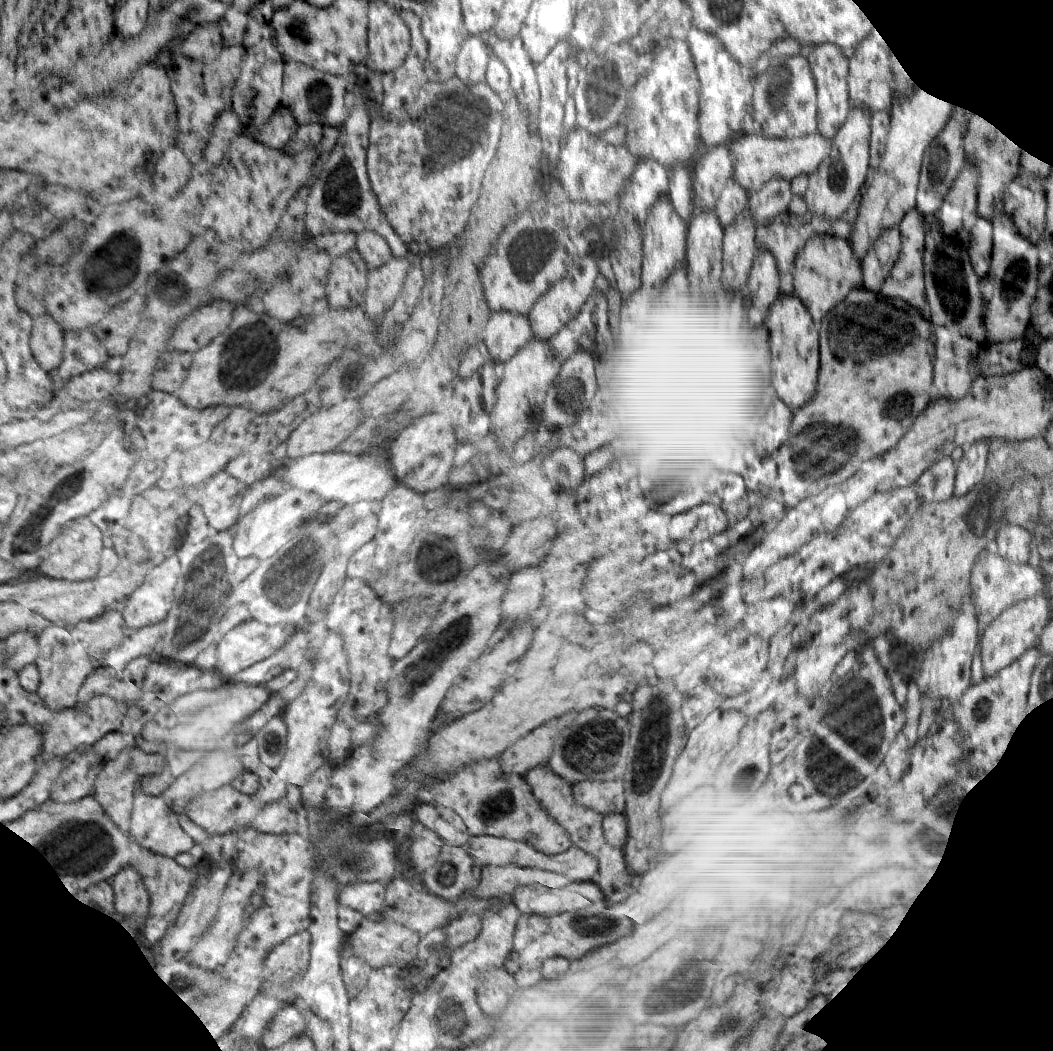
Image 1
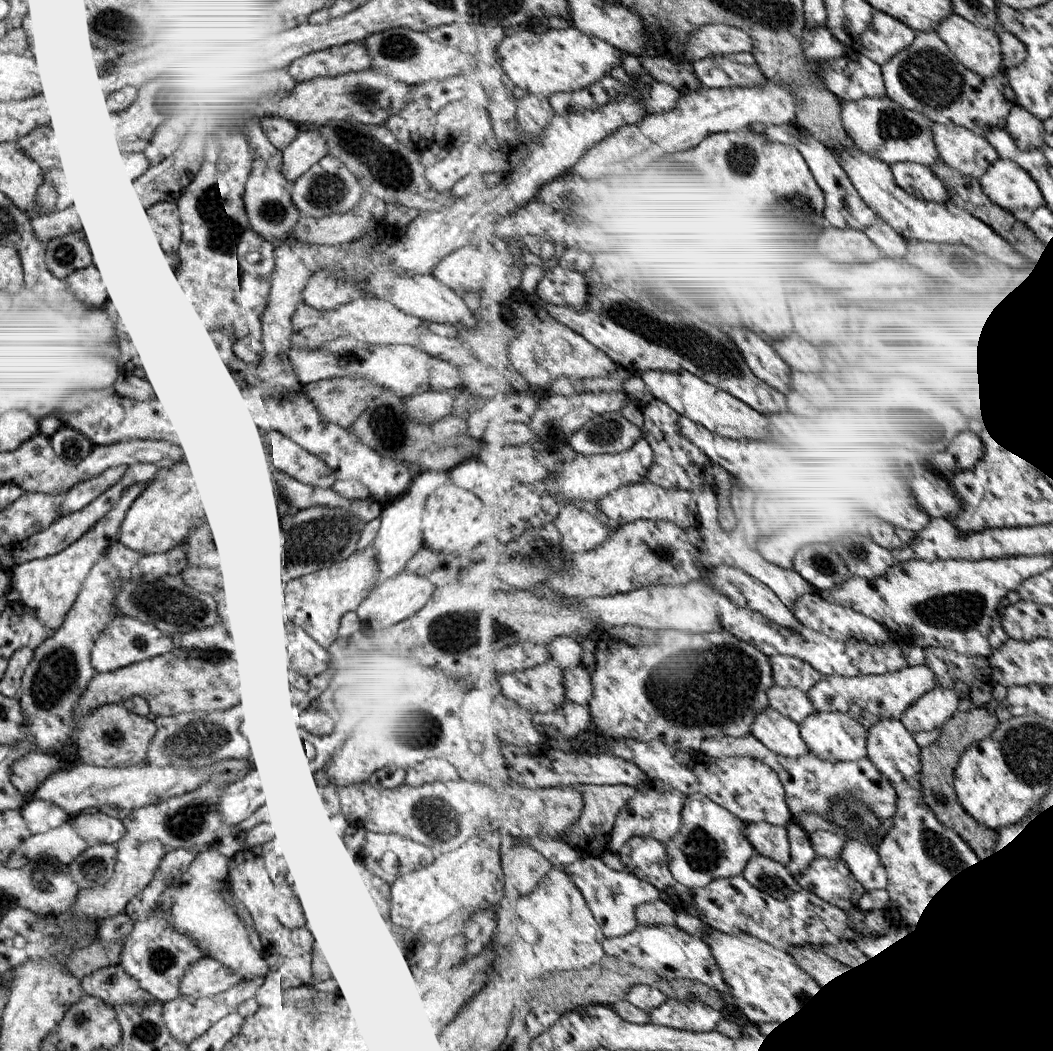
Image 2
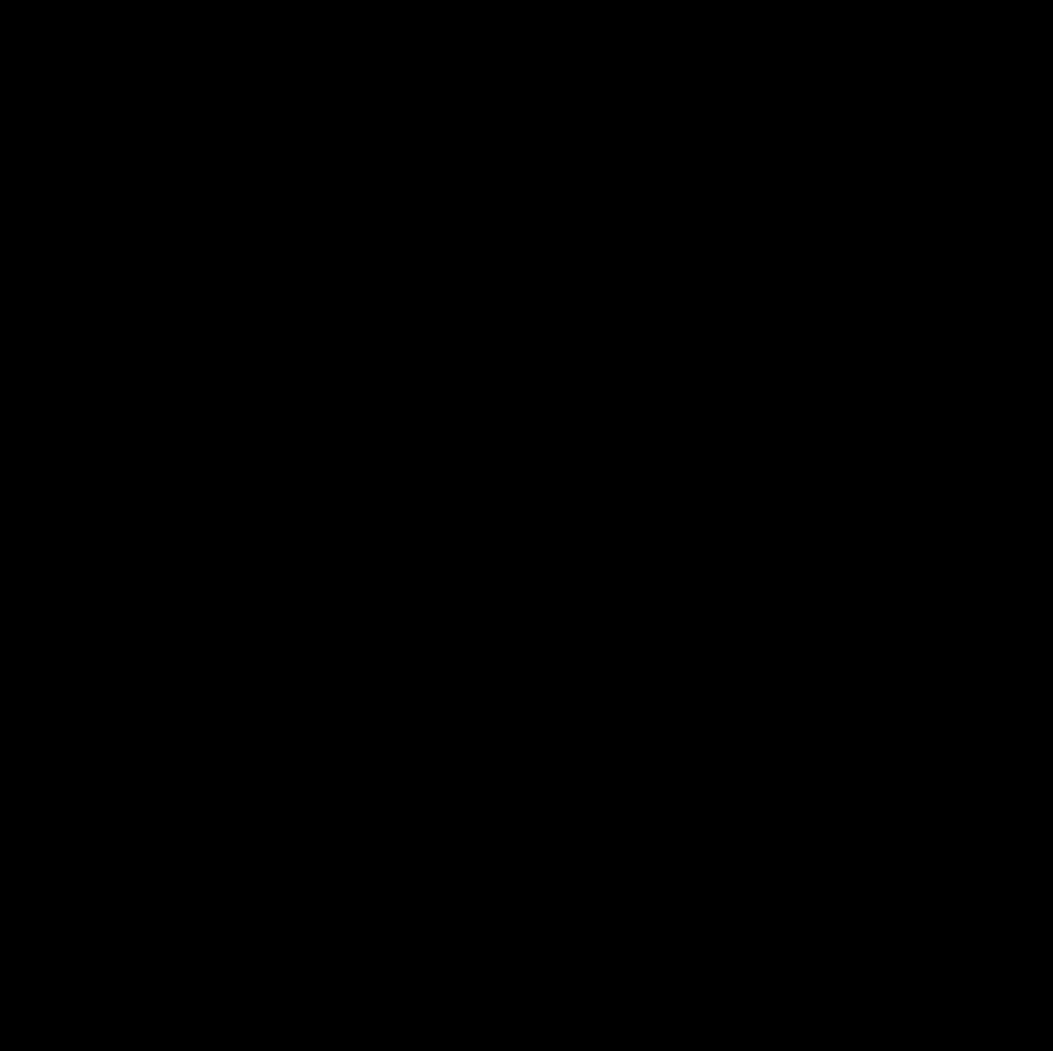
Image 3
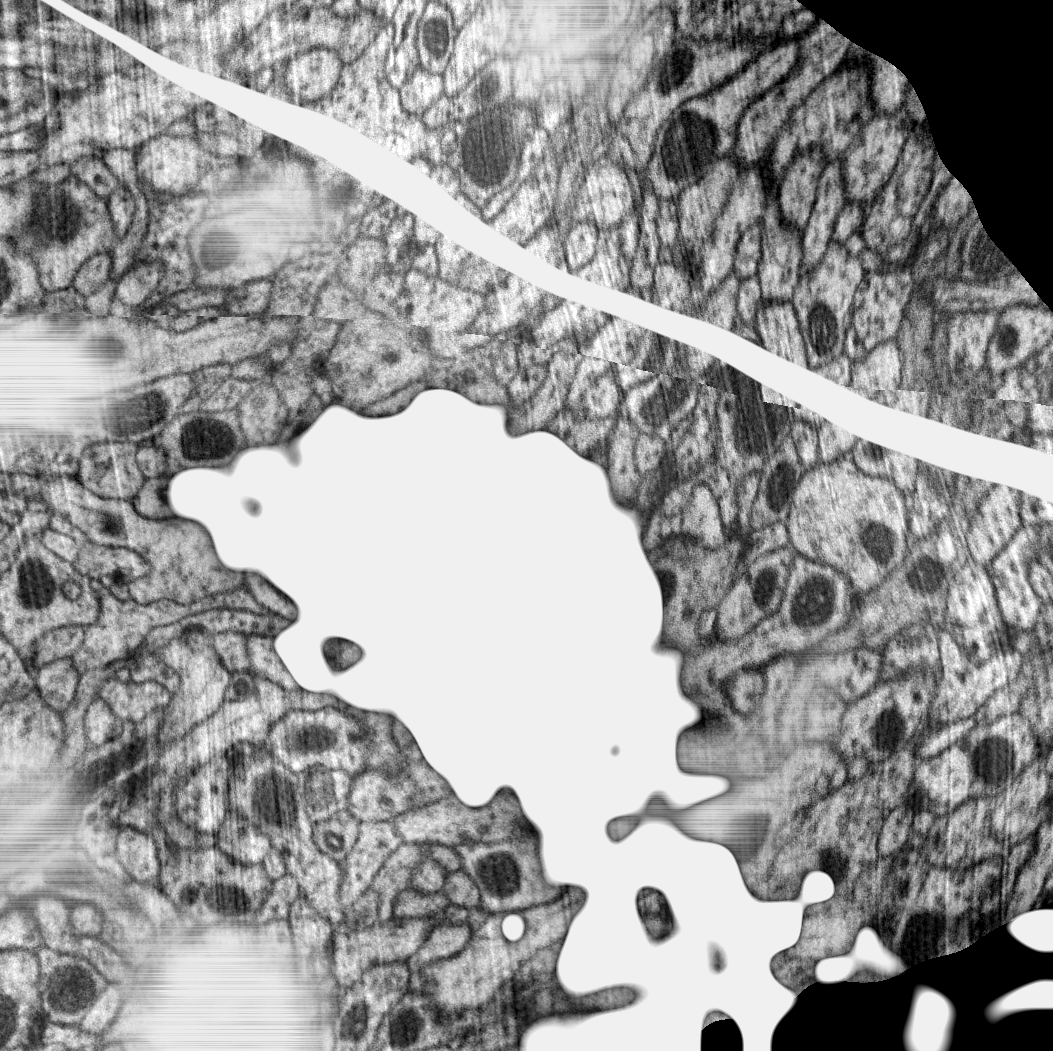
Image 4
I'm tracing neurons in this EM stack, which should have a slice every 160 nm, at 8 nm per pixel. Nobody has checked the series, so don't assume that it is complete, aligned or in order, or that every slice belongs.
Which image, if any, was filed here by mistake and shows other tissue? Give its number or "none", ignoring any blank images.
none

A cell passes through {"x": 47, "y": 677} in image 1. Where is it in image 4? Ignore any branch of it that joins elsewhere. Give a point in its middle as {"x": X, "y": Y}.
{"x": 29, "y": 602}

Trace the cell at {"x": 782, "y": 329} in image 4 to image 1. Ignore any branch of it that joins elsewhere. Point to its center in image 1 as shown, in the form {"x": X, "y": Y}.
{"x": 794, "y": 341}

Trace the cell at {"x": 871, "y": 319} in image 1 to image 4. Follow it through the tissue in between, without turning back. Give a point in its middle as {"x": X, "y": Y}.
{"x": 853, "y": 522}

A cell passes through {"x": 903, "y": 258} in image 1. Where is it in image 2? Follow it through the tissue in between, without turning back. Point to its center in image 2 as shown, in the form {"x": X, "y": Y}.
{"x": 844, "y": 209}

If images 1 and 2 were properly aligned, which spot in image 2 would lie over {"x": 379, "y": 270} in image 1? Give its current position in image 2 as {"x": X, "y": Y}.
{"x": 557, "y": 665}

